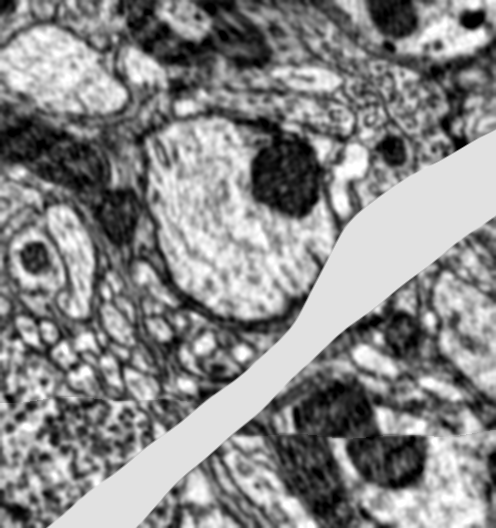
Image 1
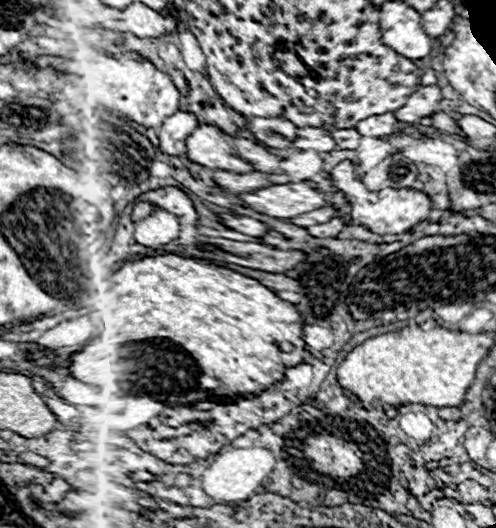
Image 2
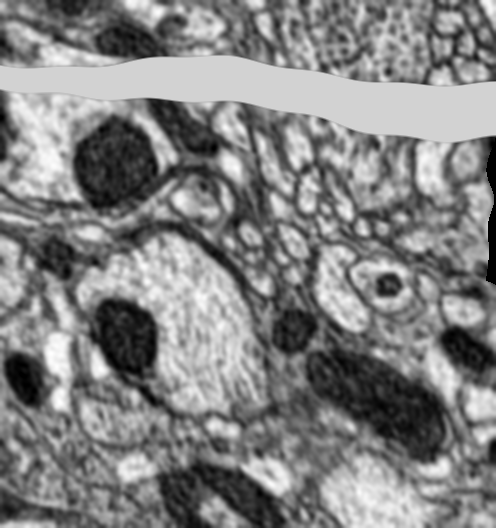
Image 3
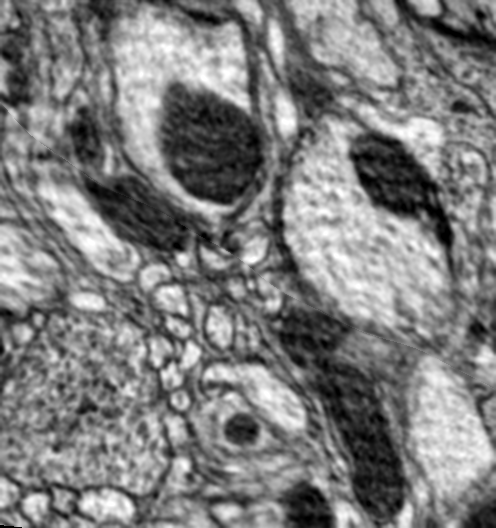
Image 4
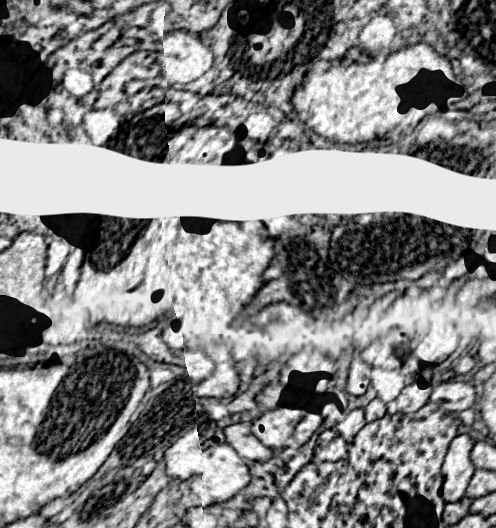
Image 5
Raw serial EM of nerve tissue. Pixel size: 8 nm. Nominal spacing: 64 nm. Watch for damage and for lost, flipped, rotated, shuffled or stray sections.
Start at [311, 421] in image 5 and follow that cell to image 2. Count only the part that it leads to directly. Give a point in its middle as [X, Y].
[252, 153]

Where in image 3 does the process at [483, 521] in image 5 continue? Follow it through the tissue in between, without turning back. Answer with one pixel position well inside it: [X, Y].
[447, 21]

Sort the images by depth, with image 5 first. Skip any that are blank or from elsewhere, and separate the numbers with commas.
5, 2, 4, 1, 3

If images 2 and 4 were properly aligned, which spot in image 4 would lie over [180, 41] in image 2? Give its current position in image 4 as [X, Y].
[78, 292]

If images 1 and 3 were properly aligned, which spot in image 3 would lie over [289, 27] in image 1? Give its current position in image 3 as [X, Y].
[149, 519]

